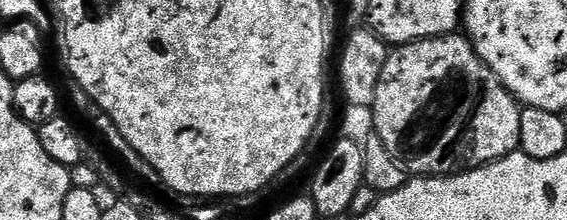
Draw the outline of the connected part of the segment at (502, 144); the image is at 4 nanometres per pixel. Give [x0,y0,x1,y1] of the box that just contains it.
[369,33,521,178]

